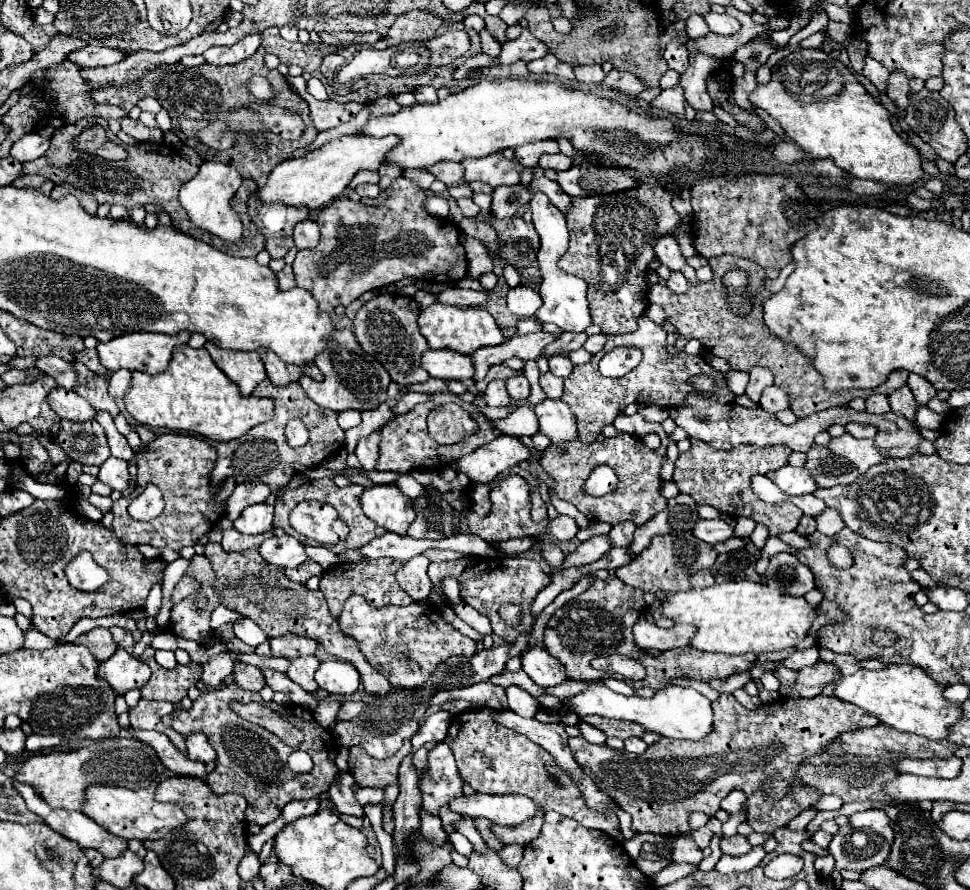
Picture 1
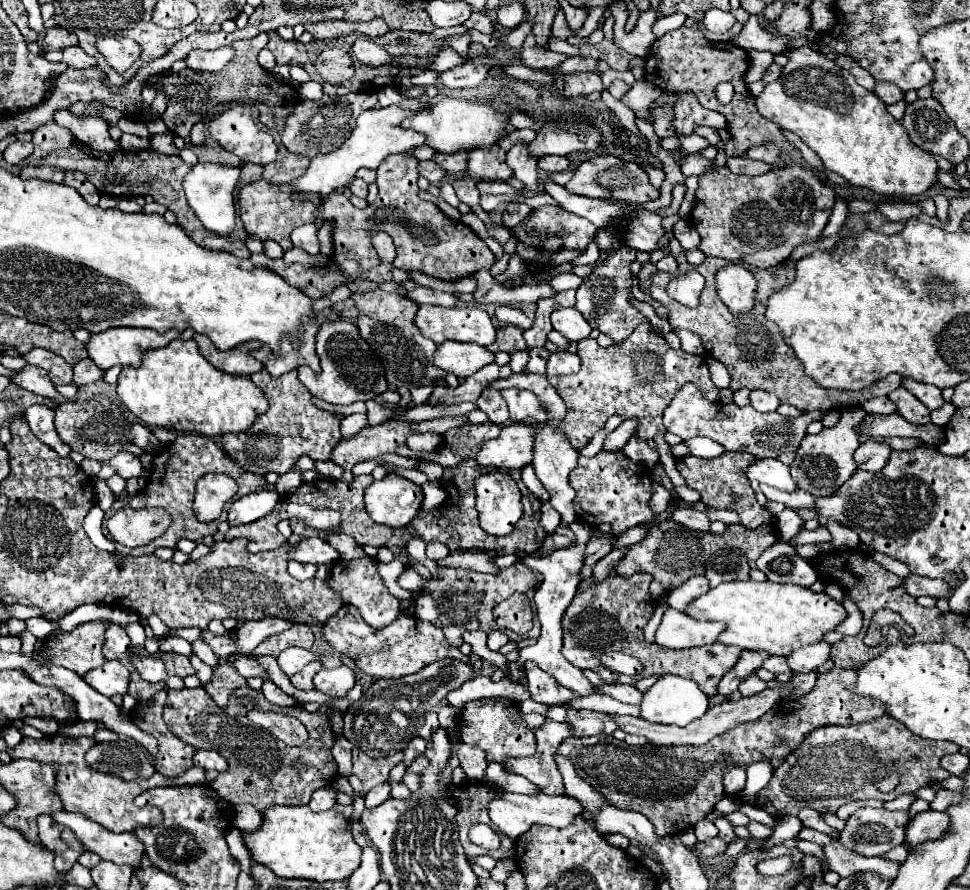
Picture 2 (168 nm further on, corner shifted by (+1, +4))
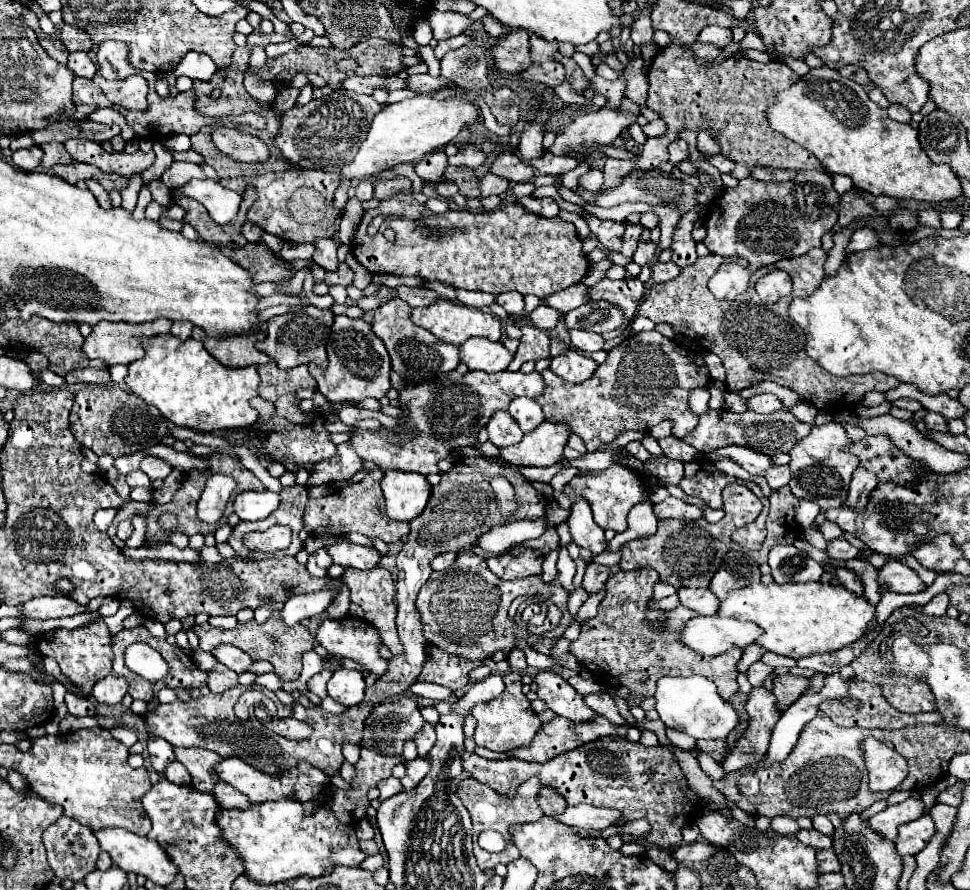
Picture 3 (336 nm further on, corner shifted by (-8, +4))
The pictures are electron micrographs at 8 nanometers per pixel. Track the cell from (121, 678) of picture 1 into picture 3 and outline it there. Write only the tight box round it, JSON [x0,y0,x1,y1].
[91,676,129,706]

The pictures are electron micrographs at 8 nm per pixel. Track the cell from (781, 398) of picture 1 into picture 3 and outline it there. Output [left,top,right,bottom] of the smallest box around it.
[745,394,783,414]

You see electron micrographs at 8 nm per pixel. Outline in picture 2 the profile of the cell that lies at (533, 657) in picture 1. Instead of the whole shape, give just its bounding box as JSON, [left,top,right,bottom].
[524,660,576,706]

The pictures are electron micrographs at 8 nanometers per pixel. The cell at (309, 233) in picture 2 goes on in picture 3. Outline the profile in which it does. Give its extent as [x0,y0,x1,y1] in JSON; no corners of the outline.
[313,240,339,272]

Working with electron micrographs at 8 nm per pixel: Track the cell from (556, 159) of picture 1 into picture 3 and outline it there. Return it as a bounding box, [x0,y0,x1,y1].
[529,152,579,176]

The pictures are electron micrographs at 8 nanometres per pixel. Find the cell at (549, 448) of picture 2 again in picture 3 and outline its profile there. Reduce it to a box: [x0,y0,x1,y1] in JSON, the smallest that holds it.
[567,500,607,554]

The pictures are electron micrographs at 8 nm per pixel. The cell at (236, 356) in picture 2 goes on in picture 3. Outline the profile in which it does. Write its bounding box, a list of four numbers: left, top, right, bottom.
[191,328,271,368]

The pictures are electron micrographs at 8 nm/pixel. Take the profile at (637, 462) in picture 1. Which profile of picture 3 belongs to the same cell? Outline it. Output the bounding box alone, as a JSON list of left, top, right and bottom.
[563,464,647,532]

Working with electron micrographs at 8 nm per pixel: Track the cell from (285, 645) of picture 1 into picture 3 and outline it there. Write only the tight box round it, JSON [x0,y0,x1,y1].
[193,612,315,680]

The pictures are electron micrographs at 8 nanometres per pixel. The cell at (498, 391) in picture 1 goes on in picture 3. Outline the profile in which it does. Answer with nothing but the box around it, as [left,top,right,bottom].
[487,412,523,448]

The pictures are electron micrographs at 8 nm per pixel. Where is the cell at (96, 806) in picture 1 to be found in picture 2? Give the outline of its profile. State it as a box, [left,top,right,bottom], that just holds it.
[8,736,206,832]

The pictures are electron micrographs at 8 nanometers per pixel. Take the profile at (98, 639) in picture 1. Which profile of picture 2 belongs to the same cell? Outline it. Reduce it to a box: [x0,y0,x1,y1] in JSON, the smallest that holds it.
[46,622,106,676]

